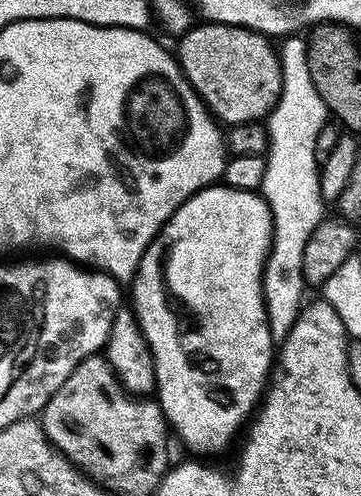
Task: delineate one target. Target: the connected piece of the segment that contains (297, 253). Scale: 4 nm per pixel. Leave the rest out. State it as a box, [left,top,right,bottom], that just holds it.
[259,38,330,343]

